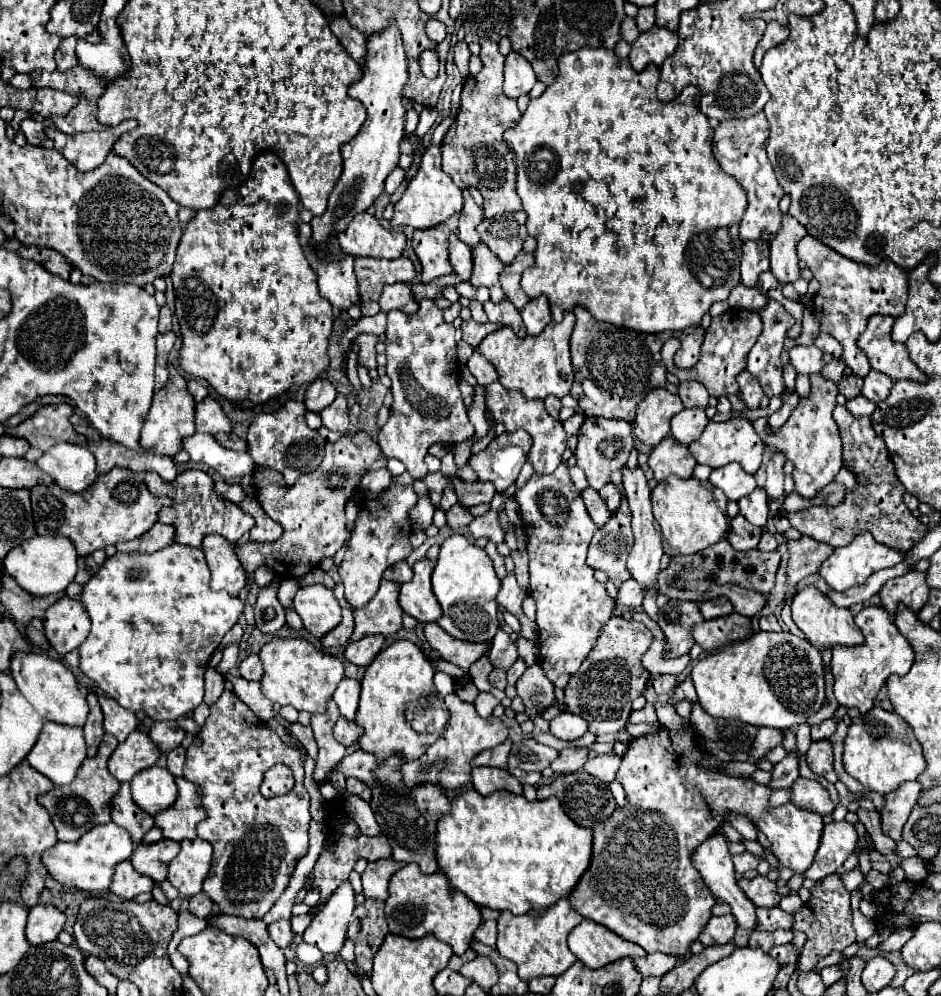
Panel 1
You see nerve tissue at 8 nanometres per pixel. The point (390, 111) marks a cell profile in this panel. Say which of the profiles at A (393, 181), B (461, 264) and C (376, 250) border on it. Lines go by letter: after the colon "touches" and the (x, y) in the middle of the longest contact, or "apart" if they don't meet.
A: touches (386, 177)
B: apart
C: touches (351, 221)

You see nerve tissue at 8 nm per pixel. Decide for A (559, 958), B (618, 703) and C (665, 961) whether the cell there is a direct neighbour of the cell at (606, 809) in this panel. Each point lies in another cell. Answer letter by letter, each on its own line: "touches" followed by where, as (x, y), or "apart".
A: apart
B: apart
C: apart

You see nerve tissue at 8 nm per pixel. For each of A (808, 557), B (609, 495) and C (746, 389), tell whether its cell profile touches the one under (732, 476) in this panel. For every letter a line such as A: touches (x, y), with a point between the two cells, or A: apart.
A: apart
B: apart
C: apart

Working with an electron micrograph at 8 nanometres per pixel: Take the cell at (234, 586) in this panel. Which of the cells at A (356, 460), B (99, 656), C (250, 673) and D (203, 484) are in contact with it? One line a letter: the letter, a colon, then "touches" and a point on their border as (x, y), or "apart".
A: touches (240, 560)
B: touches (210, 577)
C: apart
D: touches (217, 533)

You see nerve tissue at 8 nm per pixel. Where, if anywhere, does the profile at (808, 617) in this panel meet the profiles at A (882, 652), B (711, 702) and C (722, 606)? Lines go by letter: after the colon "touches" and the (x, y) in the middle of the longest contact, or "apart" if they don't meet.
A: touches (854, 645)
B: touches (811, 643)
C: apart

